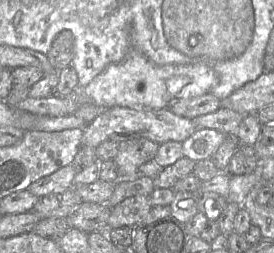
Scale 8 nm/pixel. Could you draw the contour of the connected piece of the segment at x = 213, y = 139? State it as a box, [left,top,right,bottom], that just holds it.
[182,129,227,162]

